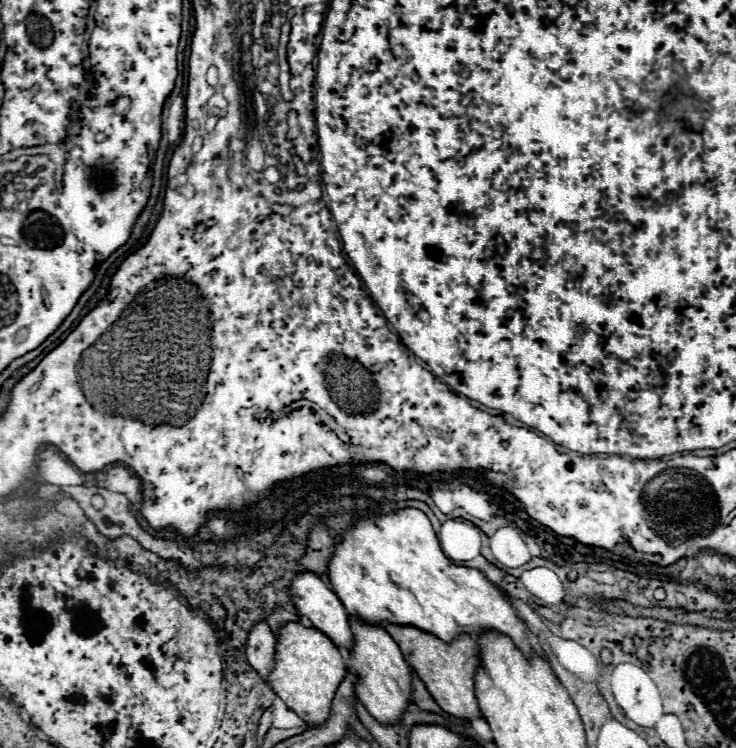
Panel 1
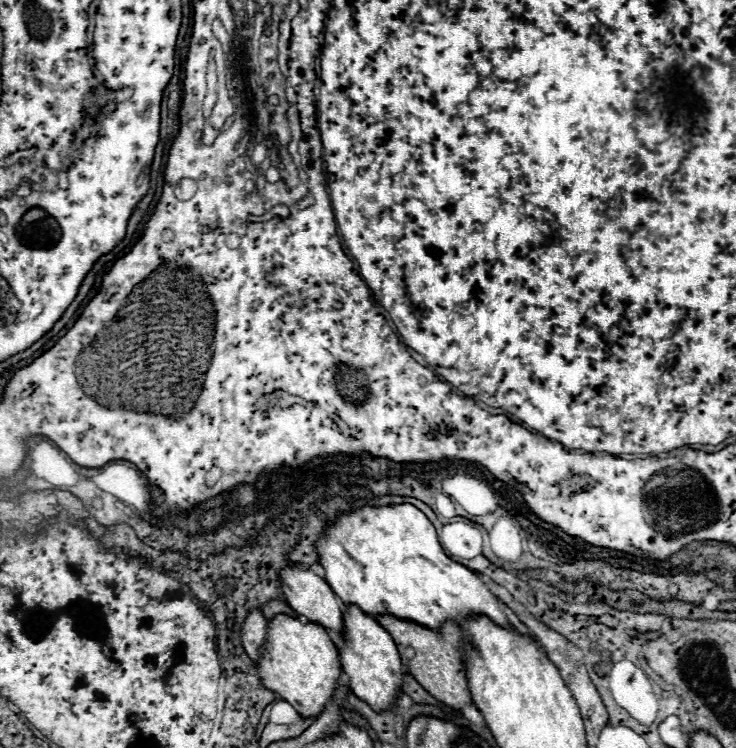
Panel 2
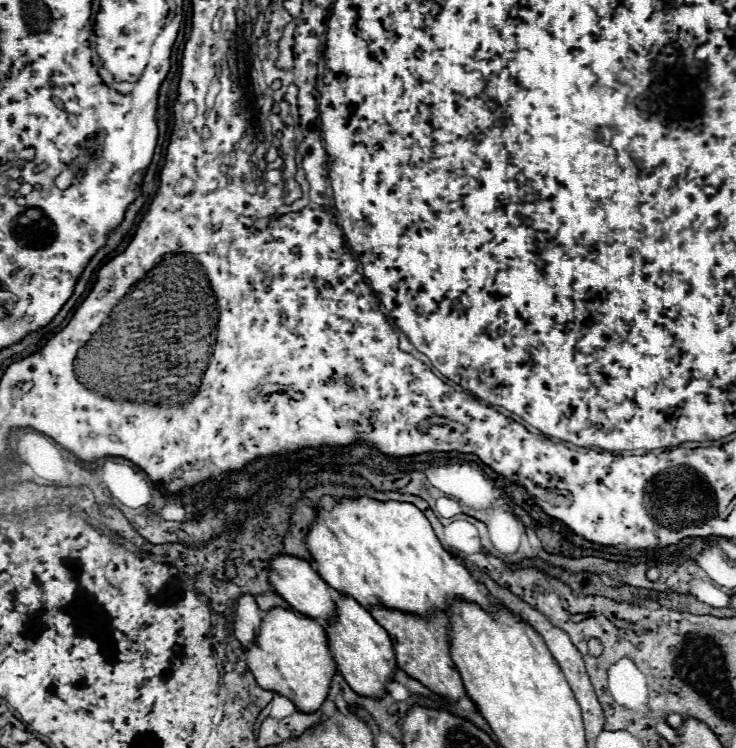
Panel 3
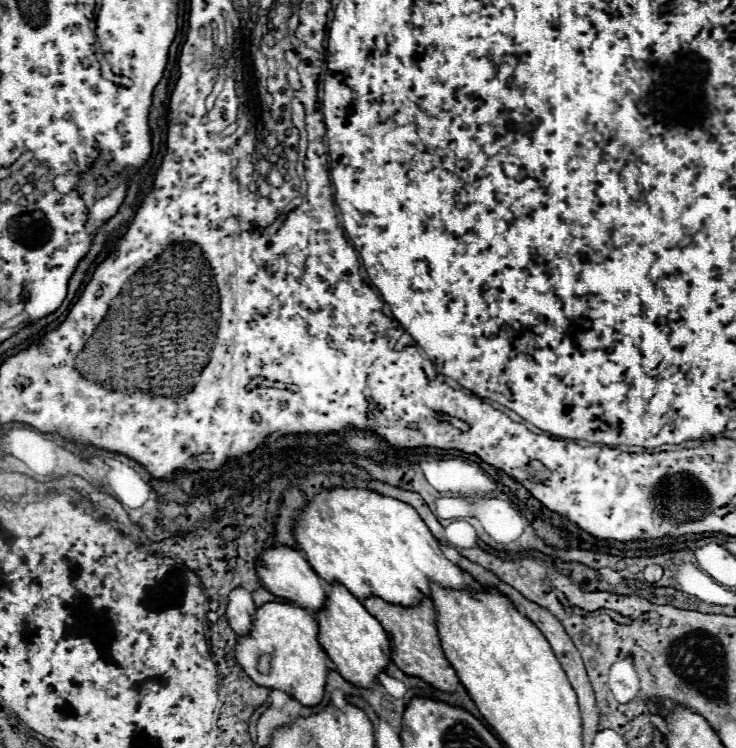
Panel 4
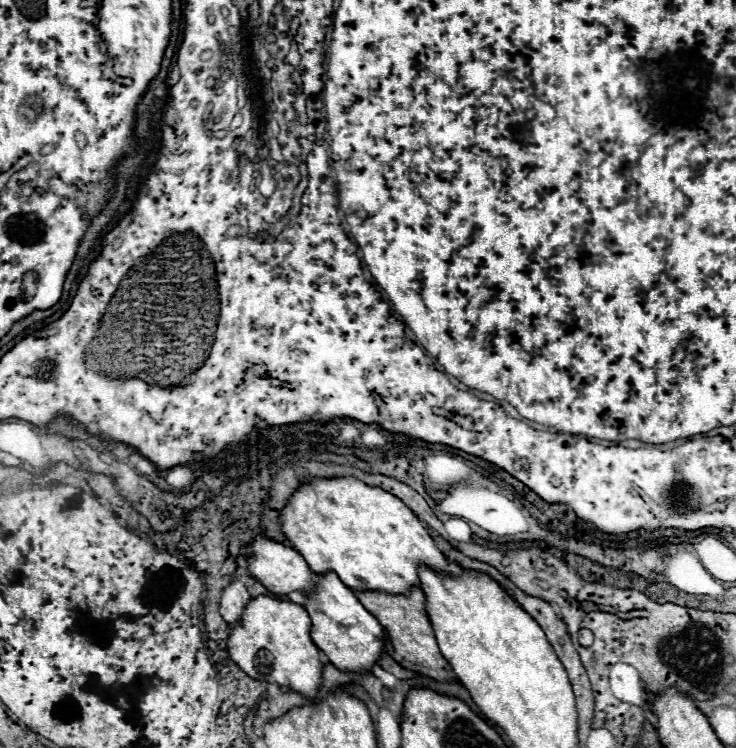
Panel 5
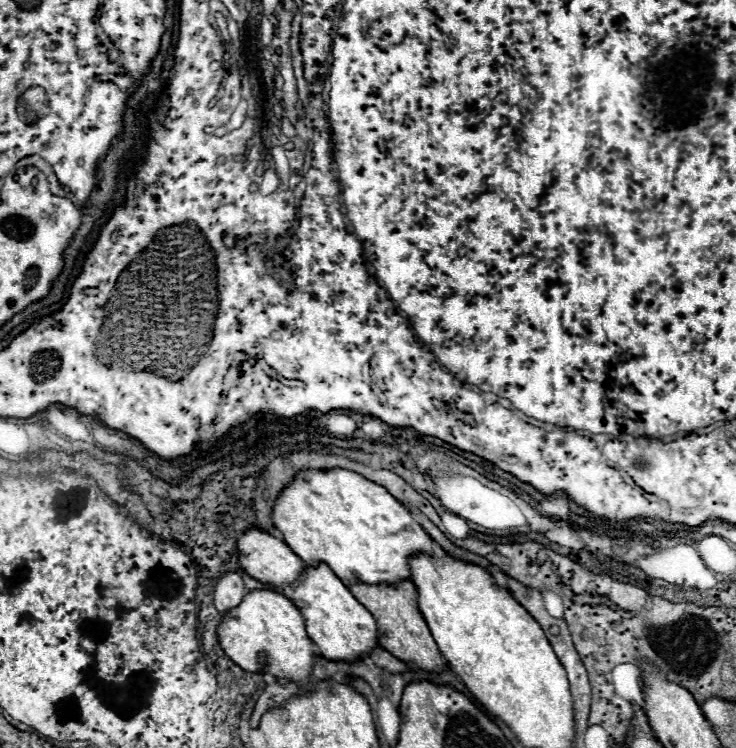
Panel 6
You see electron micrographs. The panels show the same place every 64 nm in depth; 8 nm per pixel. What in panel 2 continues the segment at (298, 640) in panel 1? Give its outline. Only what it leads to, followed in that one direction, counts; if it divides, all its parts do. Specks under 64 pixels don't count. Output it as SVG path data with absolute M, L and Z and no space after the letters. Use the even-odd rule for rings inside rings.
M278 614L268 624L268 644L256 668L262 684L292 704L302 718L316 718L324 712L324 706L332 698L342 674L338 648L330 640L328 632L314 622L302 624L300 620L284 614Z

